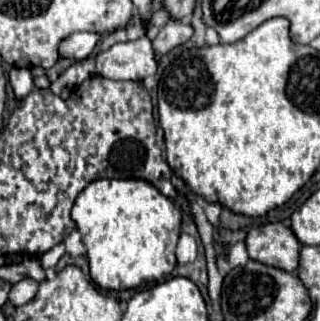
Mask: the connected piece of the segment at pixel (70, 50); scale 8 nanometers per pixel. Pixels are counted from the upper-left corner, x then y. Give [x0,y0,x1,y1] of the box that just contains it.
[58,32,100,62]

